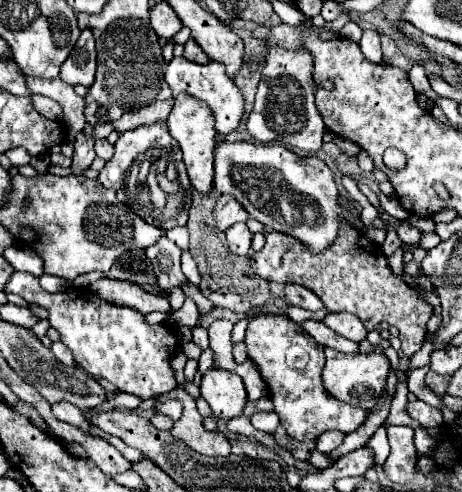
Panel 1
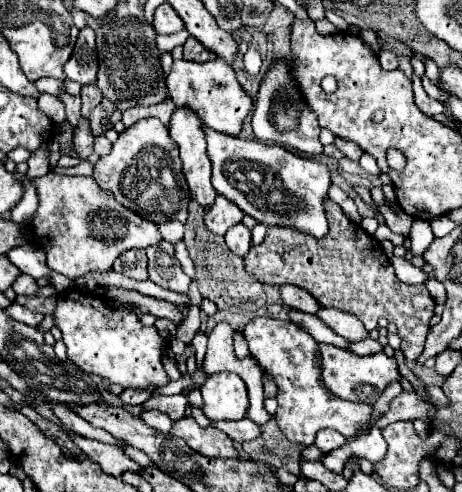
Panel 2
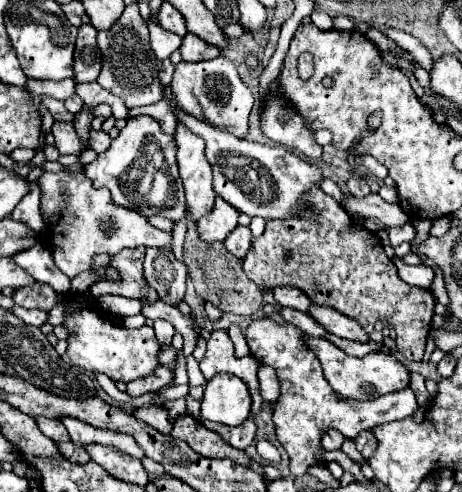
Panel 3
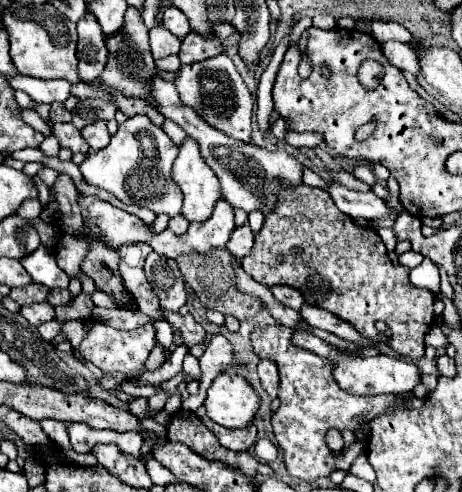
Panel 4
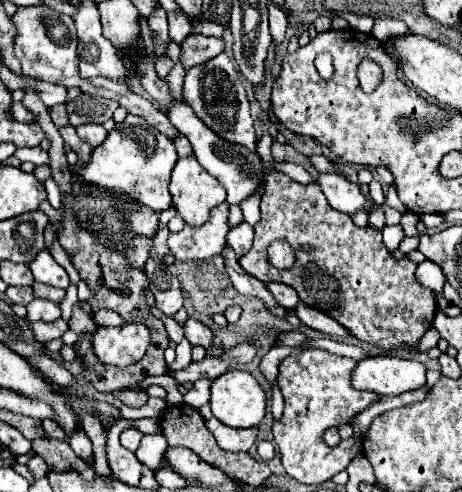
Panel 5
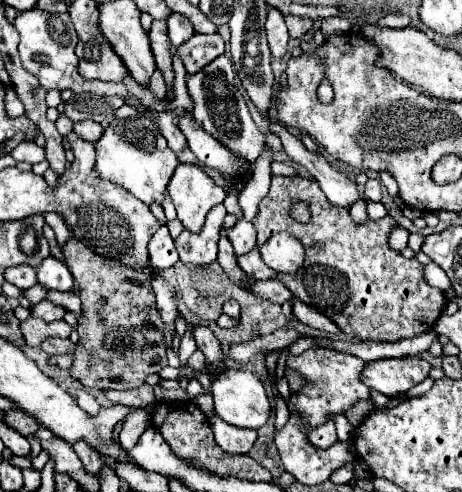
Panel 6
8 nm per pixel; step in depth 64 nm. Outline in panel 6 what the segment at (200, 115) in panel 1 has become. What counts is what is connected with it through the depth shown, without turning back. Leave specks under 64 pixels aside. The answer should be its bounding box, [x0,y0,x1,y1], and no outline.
[168,164,226,232]

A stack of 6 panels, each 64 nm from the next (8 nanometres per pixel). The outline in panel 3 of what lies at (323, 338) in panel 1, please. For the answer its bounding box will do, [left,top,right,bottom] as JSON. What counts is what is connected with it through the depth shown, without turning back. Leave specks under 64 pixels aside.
[278,308,326,336]

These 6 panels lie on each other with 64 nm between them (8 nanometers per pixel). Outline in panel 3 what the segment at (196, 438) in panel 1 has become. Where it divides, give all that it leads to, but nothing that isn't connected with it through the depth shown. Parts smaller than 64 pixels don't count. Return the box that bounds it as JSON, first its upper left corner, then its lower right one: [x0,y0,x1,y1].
[170,414,252,466]

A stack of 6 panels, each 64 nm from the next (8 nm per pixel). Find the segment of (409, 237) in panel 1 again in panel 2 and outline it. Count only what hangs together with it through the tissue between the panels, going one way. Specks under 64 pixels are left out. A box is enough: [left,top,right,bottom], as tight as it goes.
[376,202,412,234]

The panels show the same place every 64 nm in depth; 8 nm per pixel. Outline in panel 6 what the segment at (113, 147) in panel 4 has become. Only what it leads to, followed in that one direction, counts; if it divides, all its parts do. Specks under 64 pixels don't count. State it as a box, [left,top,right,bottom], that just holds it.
[96,116,178,204]

